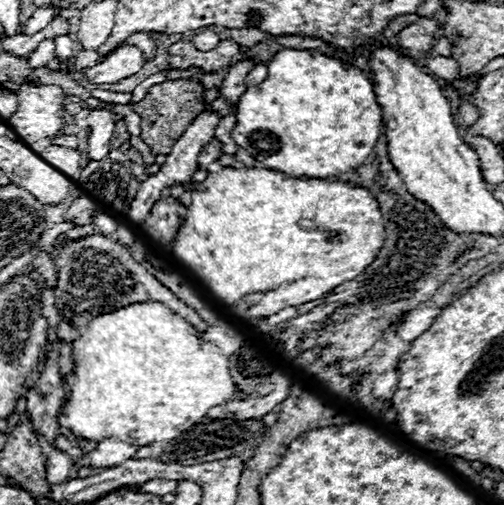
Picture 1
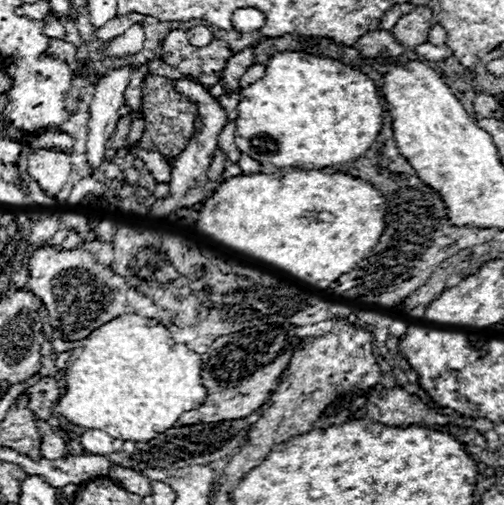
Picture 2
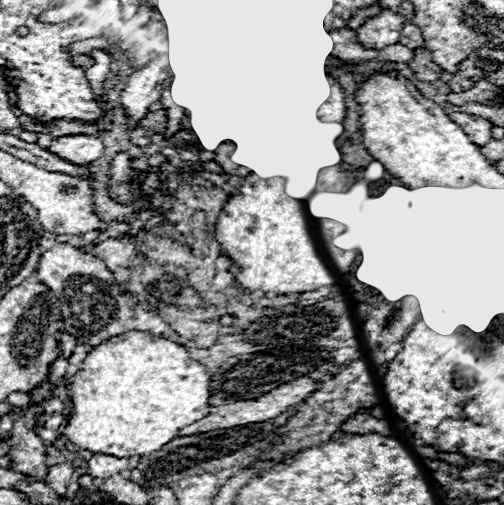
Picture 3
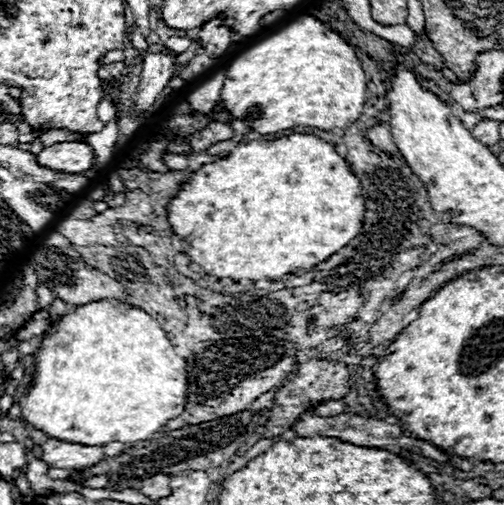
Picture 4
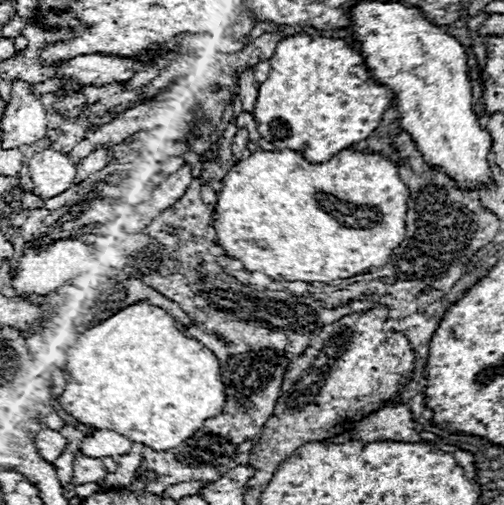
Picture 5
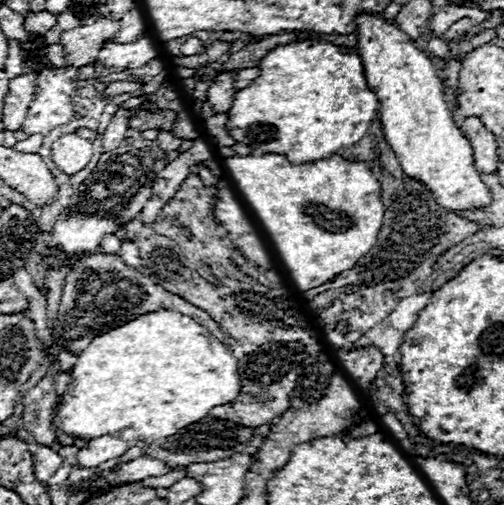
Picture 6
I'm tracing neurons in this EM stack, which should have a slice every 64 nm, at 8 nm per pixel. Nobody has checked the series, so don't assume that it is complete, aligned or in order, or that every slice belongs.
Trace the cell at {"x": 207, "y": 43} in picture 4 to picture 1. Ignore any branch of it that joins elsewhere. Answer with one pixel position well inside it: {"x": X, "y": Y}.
{"x": 206, "y": 41}

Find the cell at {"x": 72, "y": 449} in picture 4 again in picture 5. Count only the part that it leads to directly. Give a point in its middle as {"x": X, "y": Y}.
{"x": 105, "y": 442}

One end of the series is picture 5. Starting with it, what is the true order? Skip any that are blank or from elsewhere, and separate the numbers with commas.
5, 6, 1, 2, 3, 4

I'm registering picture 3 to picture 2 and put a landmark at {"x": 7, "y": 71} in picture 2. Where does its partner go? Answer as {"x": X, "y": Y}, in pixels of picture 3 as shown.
{"x": 18, "y": 82}

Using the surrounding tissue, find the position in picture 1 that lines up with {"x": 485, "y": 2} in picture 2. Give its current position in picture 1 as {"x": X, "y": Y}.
{"x": 485, "y": 17}

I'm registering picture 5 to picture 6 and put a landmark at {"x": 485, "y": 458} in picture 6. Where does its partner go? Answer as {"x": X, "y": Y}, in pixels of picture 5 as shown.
{"x": 488, "y": 448}

